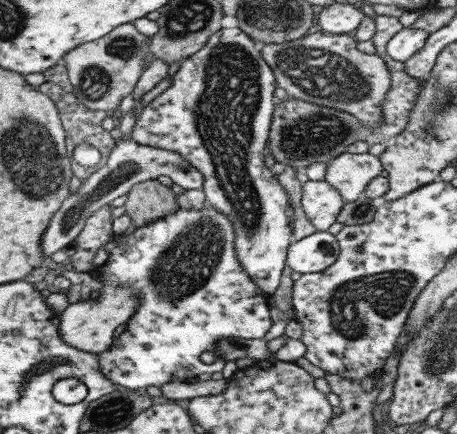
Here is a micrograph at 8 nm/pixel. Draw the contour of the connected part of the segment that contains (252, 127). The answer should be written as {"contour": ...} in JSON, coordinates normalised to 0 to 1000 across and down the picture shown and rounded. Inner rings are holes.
{"contour":[[[523,60],[508,65],[488,65],[475,76],[468,76],[460,92],[429,122],[414,129],[396,147],[394,157],[376,175],[374,196],[354,210],[335,233],[313,247],[306,272],[300,276],[287,306],[289,320],[306,327],[311,334],[344,339],[350,343],[394,353],[411,376],[420,376],[442,401],[449,401],[451,424],[446,426],[444,442],[449,445],[451,468],[486,486],[497,500],[510,509],[514,528],[519,530],[519,571],[521,599],[530,615],[538,620],[543,634],[556,641],[556,650],[573,661],[584,677],[604,673],[613,659],[613,636],[626,618],[626,571],[632,571],[635,539],[639,539],[639,479],[630,470],[626,456],[626,433],[613,424],[613,415],[600,406],[600,396],[582,380],[582,359],[586,355],[586,339],[591,325],[591,295],[597,290],[597,270],[602,253],[600,244],[600,212],[608,207],[606,173],[597,164],[597,154],[582,143],[580,129],[573,124],[569,104],[558,94],[538,71],[530,69]]]}

